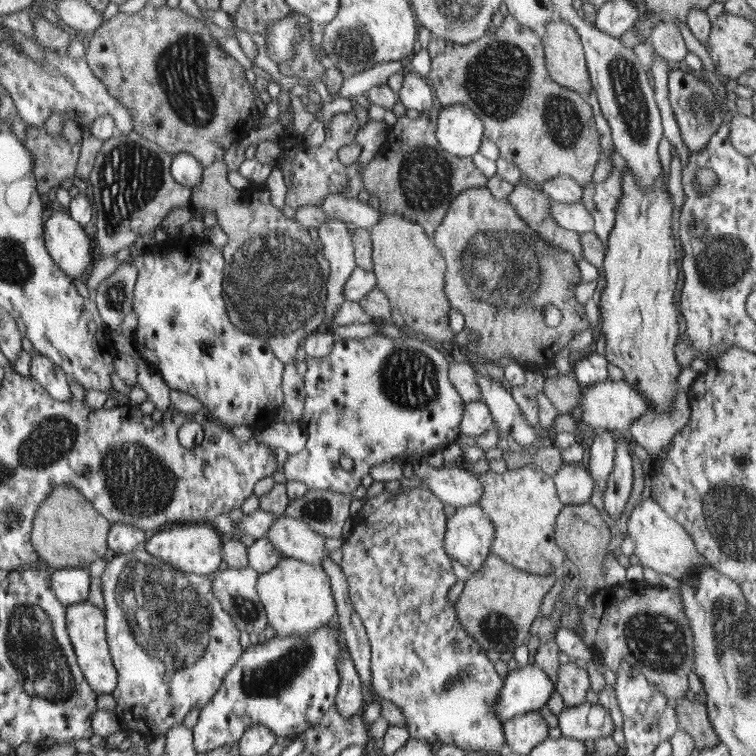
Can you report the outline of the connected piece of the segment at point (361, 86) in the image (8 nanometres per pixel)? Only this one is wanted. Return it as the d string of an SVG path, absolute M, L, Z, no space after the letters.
M394 61L374 65L373 68L356 75L345 76L338 95L355 101L357 96L364 94L364 92L369 91L372 87L387 84L391 74L402 70L409 70L407 62Z

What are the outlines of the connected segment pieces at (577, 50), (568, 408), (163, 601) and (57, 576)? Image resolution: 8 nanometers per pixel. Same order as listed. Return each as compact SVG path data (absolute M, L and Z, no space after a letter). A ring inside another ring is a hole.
M558 20L545 26L541 41L544 47L545 67L563 87L581 95L588 102L593 92L592 79L584 62L581 35L572 23Z
M567 375L546 377L543 393L550 399L555 409L560 413L572 412L579 406L581 397L581 384Z
M136 547L127 553L115 555L106 560L106 567L101 576L101 588L104 597L106 609L106 636L109 638L110 650L112 651L112 659L117 669L117 689L112 692L113 698L116 700L115 713L119 716L121 728L124 732L138 732L139 734L150 733L156 737L158 735L167 735L174 726L183 725L185 716L192 708L202 709L206 704L213 701L213 697L221 689L222 681L229 674L229 670L237 664L239 658L242 657L244 651L238 638L240 632L238 627L230 618L230 615L222 608L221 602L216 600L216 595L212 596L210 588L210 580L208 575L186 573L178 570L178 567L172 566L165 560L151 555L145 548Z
M52 569L49 576L50 586L62 603L68 605L88 601L90 575L88 569Z

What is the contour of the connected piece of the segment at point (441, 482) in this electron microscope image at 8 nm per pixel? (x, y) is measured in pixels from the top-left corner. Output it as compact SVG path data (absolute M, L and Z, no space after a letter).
M422 463L413 466L413 471L437 498L456 509L480 504L482 485L478 475L474 475L471 470L460 466L438 468Z

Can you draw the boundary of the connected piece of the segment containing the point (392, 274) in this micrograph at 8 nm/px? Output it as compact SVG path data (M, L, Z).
M383 213L382 220L369 228L369 232L376 288L389 296L394 310L398 310L404 318L403 329L407 333L446 345L446 340L452 340L454 336L448 320L449 298L444 292L444 272L448 272L448 264L444 264L441 252L434 248L425 228L418 223L412 224L402 216Z

